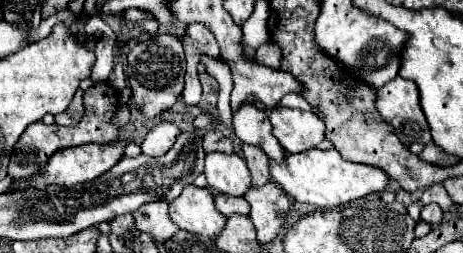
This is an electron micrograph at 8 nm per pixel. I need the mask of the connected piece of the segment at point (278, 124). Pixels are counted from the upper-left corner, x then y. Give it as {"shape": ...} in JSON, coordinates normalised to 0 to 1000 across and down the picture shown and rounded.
{"shape":[[[594,427],[585,435],[581,474],[590,498],[590,538],[620,601],[659,601],[702,553],[702,482],[676,443]]]}

